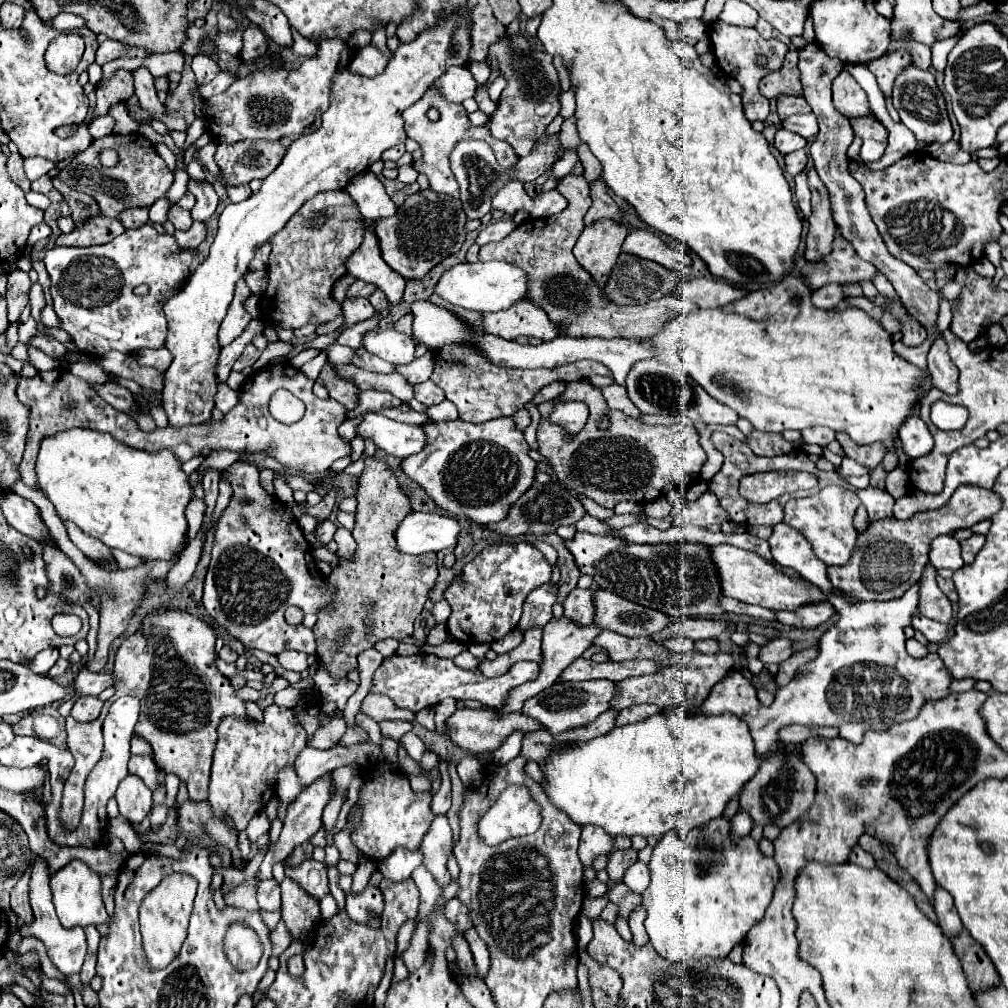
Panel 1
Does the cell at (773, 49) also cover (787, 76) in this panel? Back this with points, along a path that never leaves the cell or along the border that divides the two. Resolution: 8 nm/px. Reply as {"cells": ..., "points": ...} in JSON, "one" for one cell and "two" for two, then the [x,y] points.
{"cells":"two","points":[[770,101],[761,94],[759,90],[760,81],[767,74],[782,67],[788,50]]}

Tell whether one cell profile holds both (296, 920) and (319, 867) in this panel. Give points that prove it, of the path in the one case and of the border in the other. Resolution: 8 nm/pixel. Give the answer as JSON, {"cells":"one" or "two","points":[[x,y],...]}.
{"cells":"two","points":[[286,877],[289,877],[291,878],[291,880],[297,882],[297,884],[309,896],[315,897],[315,900],[319,901]]}

